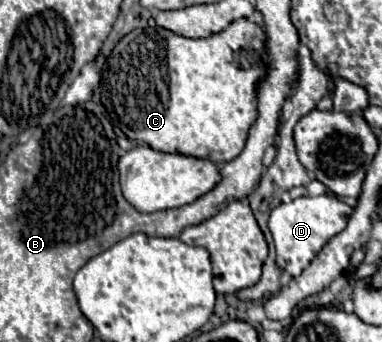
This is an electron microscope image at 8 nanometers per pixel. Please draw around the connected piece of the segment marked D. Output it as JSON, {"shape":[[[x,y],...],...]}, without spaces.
{"shape":[[[334,195],[320,197],[298,197],[290,203],[280,203],[272,209],[268,227],[276,245],[276,263],[290,275],[300,275],[310,261],[320,253],[320,249],[344,229],[348,217],[354,213],[354,207],[338,201]]]}

